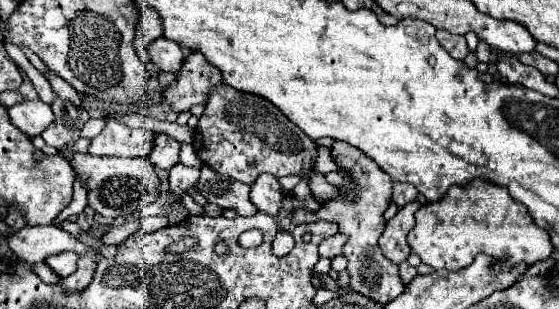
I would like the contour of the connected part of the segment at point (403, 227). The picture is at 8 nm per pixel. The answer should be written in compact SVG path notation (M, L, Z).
M410 202L404 208L398 210L398 214L386 222L386 228L380 236L380 250L382 254L392 260L394 264L400 264L408 258L410 254L410 246L406 242L406 236L410 232L410 228L414 226L414 212L420 208L422 204Z

